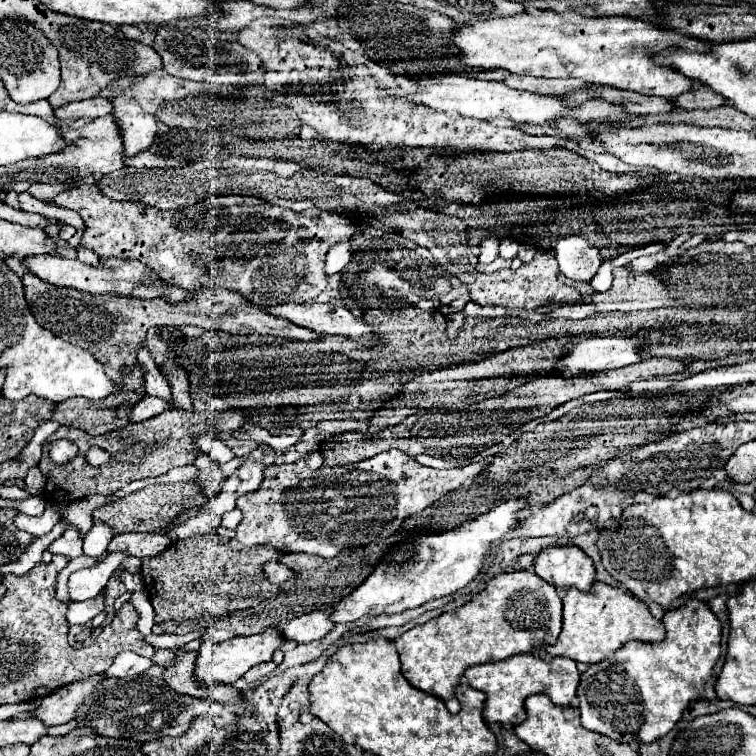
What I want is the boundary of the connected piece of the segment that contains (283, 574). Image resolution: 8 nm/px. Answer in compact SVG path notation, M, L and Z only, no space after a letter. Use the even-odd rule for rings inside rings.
M276 560L266 562L266 564L262 566L262 572L264 572L264 578L266 578L268 582L274 582L274 584L282 584L282 582L286 582L288 578L294 580L292 570L288 570L286 566L282 566L282 564L276 562Z

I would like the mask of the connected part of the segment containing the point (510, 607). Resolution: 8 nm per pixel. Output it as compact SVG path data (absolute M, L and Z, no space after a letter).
M510 572L494 576L488 586L454 612L440 614L426 624L414 626L394 640L400 654L404 678L418 690L444 700L456 714L460 704L454 688L472 664L498 662L508 656L530 652L538 642L554 644L562 630L562 600L556 588L532 572Z

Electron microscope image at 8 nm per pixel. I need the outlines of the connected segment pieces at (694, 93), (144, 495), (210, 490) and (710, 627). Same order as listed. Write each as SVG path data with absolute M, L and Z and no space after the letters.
M698 86L698 88L692 88L690 92L682 94L682 96L672 98L672 104L676 108L684 108L684 110L696 110L696 108L710 110L710 108L716 108L716 106L726 104L726 100L720 94L712 92L710 88Z
M176 482L176 484L156 484L146 486L140 492L134 492L130 496L124 496L116 502L104 504L92 512L94 520L106 522L112 526L114 534L122 532L160 532L172 526L172 522L186 510L202 506L206 502L206 496L200 492L200 488L192 482Z
M198 450L194 466L198 468L198 476L196 476L198 486L208 498L212 498L218 492L218 484L224 480L224 472L220 464L214 458L210 458L204 450Z
M686 600L678 608L666 610L662 616L666 626L666 638L662 642L626 642L620 650L608 656L602 662L588 666L588 670L580 678L578 698L582 710L582 726L612 740L620 740L626 744L650 744L662 736L666 736L674 724L682 718L682 712L698 700L704 684L712 676L712 668L720 658L720 622L710 610L706 602Z

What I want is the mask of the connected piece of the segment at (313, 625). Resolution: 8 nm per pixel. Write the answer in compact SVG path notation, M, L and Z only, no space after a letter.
M328 606L324 610L310 612L310 614L302 614L294 620L290 620L288 624L282 626L284 640L296 642L296 644L320 640L334 628L334 622L330 622L330 612L332 612L332 606Z

